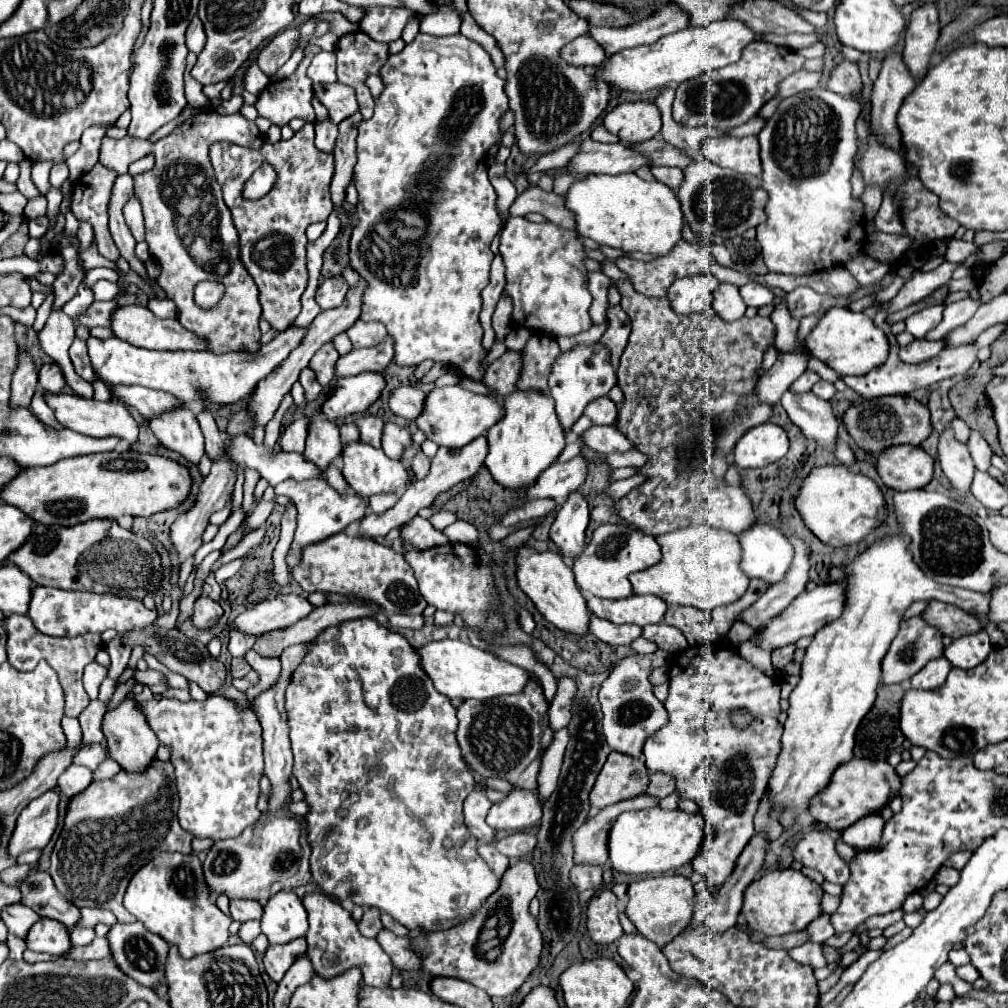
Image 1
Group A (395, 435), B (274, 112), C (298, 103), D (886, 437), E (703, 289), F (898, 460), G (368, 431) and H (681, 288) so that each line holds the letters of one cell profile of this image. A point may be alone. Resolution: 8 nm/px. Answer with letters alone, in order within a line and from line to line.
A
B C
D
E H
F
G

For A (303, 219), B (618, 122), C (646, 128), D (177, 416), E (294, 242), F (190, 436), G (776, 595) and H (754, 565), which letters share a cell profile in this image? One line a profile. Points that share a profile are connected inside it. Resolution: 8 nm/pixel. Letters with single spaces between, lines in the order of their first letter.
A E
B C
D F
G
H

